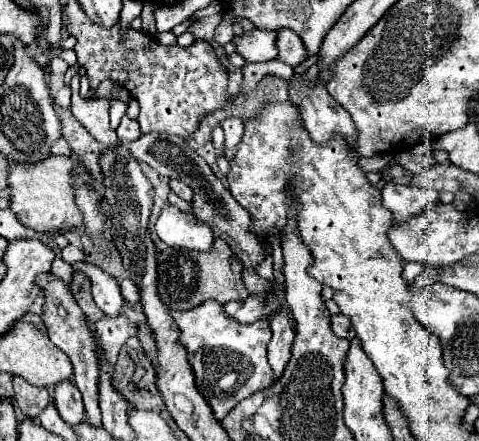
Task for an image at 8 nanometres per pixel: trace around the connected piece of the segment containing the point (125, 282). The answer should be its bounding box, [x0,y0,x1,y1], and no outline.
[120,279,140,303]

